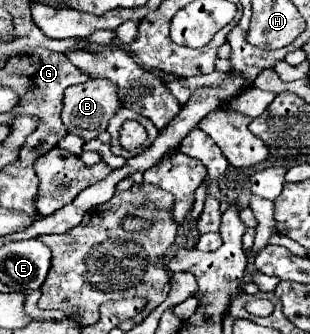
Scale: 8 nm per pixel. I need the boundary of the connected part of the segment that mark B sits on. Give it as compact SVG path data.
M108 79L86 81L76 87L68 87L64 93L62 121L74 135L94 139L106 131L110 117L120 109L116 85Z

